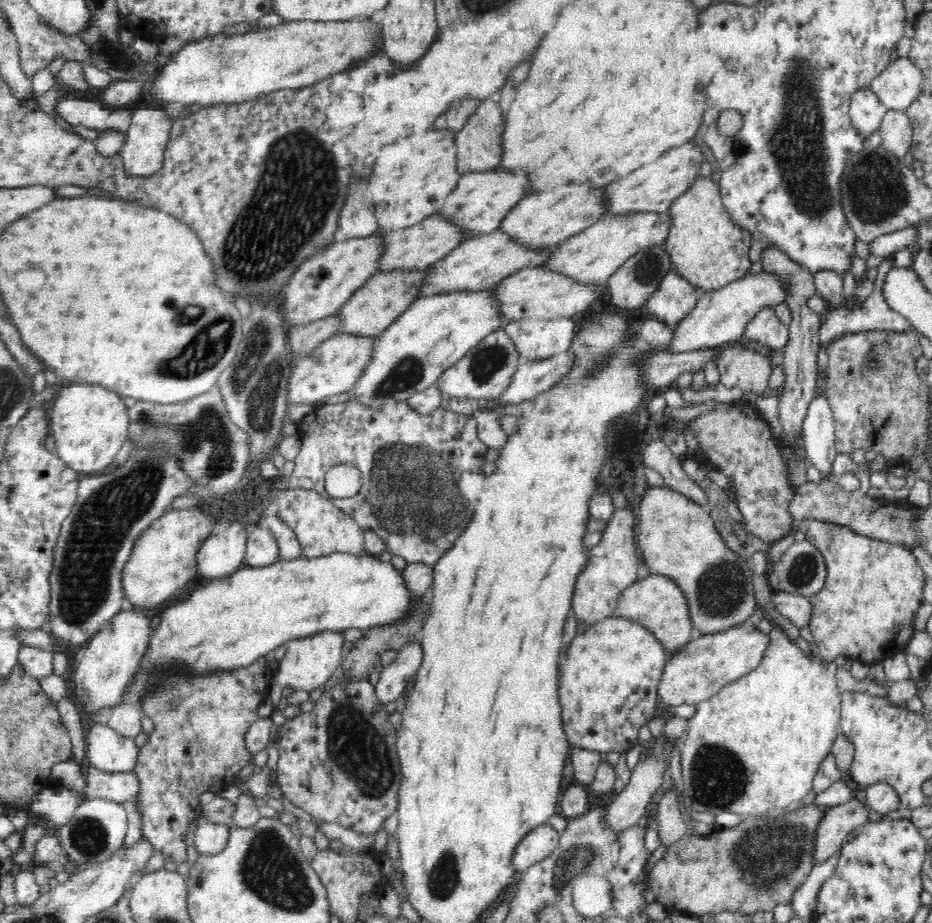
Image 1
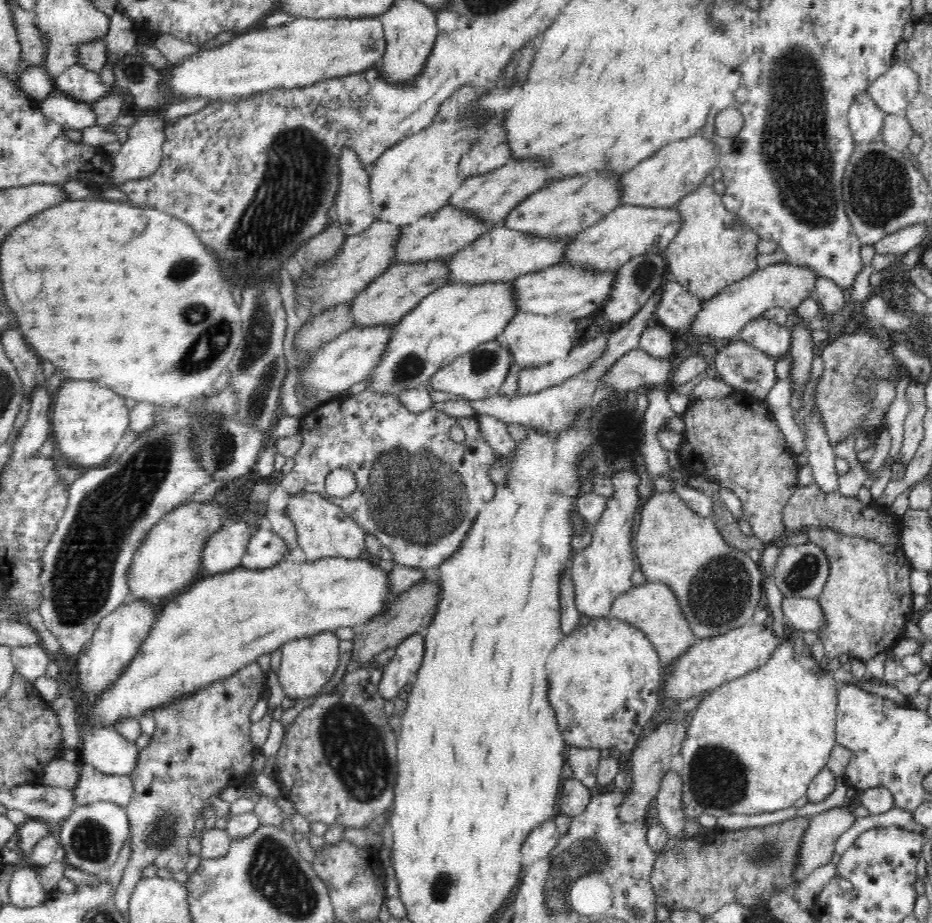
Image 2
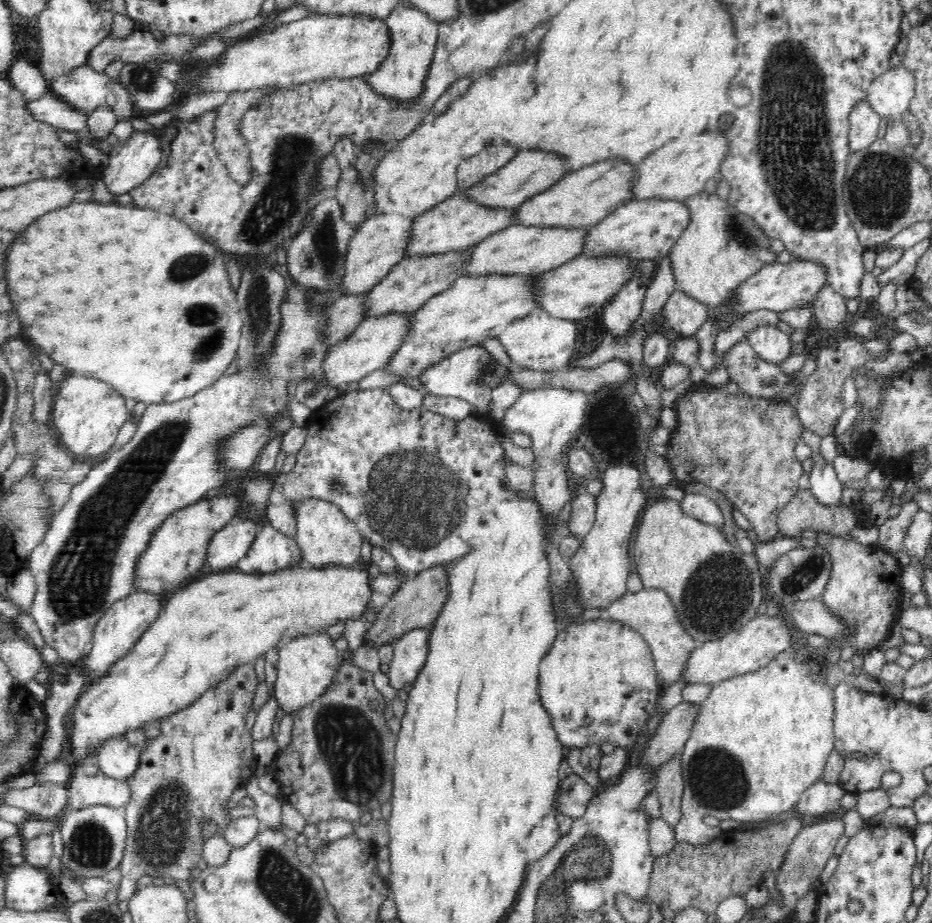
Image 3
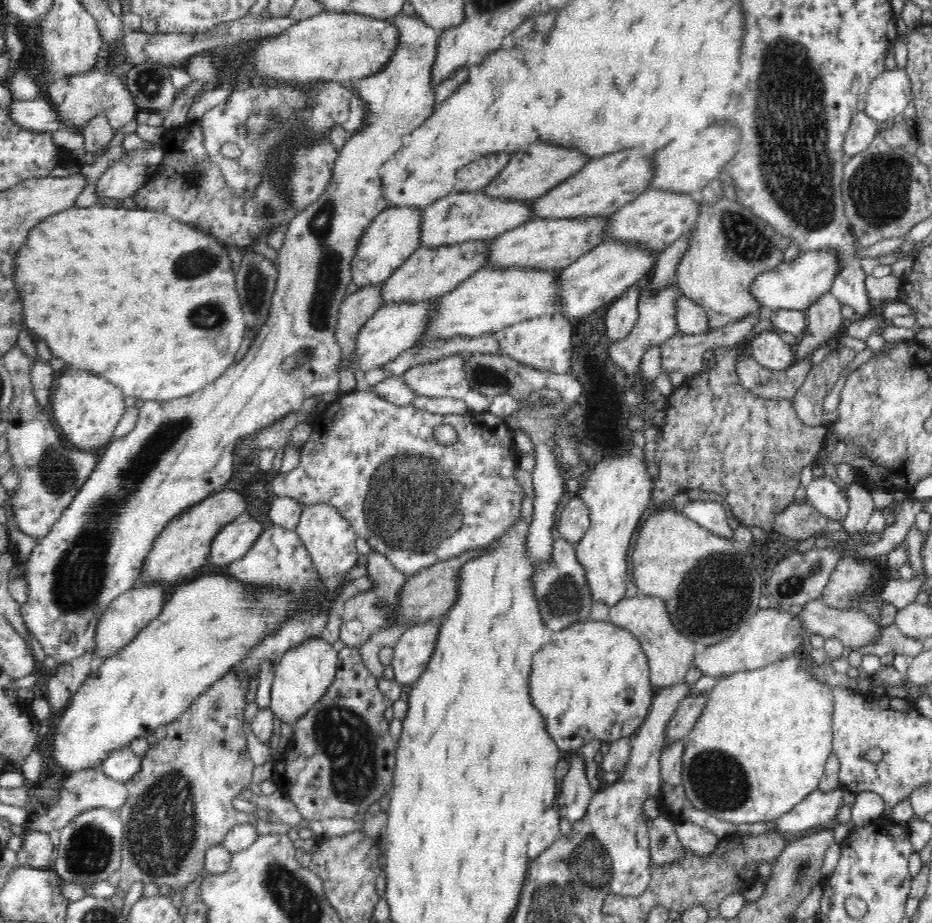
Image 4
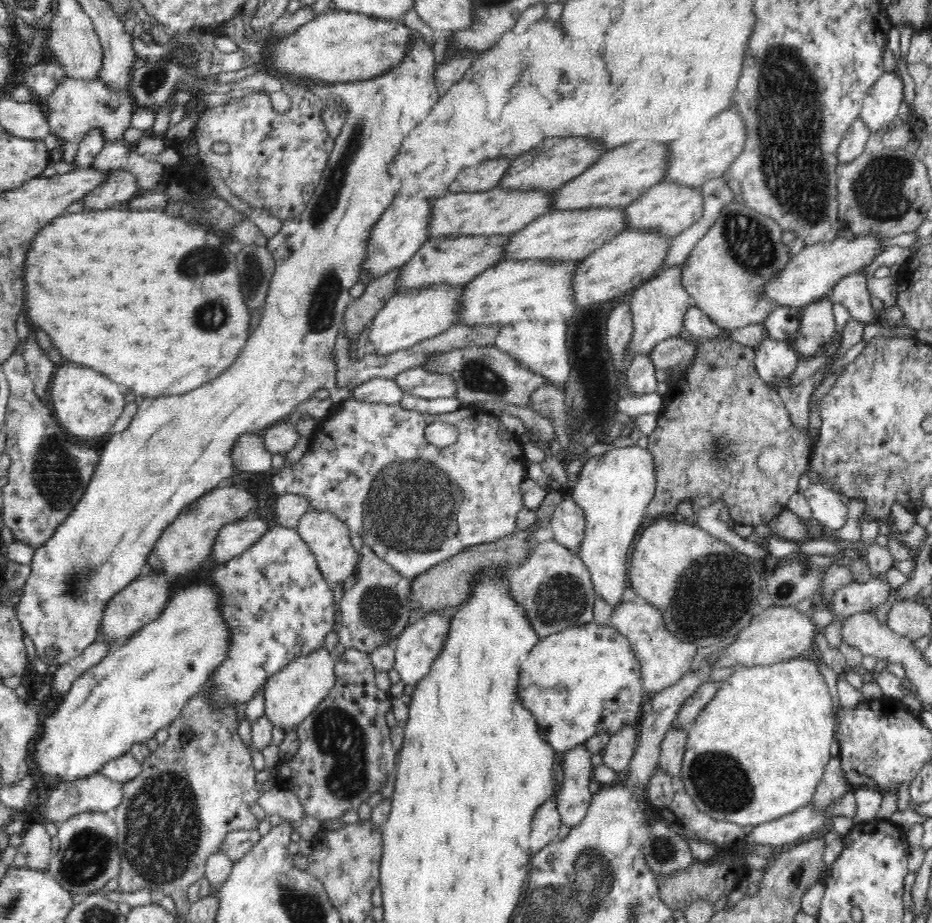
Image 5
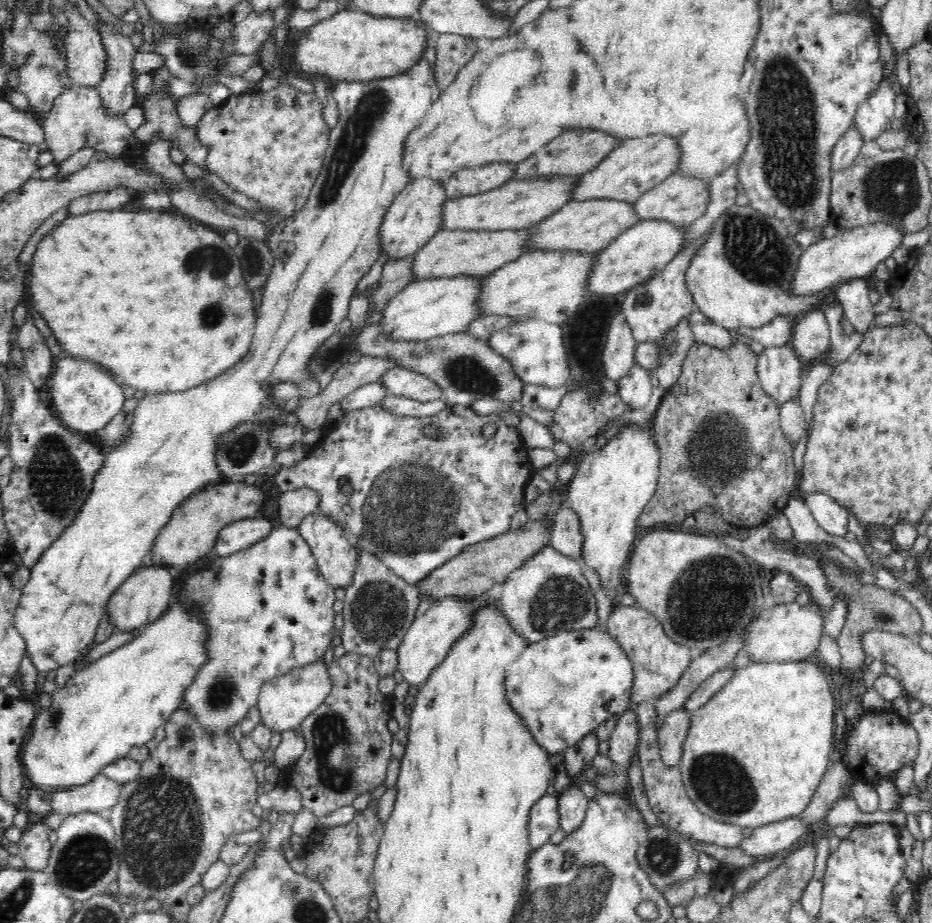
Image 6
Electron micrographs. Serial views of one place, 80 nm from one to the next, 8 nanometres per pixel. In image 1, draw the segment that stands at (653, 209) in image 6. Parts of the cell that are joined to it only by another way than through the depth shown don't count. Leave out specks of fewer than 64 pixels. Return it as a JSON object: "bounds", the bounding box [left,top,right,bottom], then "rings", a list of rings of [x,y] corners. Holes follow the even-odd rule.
{"bounds":[546,211,672,286],"rings":[[[669,211],[656,214],[655,212],[635,212],[628,214],[608,214],[604,218],[598,219],[592,226],[582,232],[567,238],[554,248],[552,258],[548,258],[546,268],[566,274],[568,278],[574,278],[576,282],[595,283],[596,286],[607,286],[608,280],[618,269],[620,269],[629,259],[640,254],[642,250],[648,250],[656,245],[664,245],[668,233],[672,226]]]}

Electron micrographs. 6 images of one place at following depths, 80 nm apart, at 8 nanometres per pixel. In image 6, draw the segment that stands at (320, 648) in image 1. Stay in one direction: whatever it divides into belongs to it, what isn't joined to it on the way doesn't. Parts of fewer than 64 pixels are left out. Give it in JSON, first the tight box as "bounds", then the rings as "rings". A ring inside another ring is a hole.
{"bounds":[257,659,332,733],"rings":[[[320,659],[314,665],[296,669],[283,677],[274,678],[272,682],[262,685],[257,697],[257,706],[260,711],[261,721],[276,733],[285,730],[298,729],[304,719],[312,714],[330,694],[332,682],[329,681],[329,668]]]}

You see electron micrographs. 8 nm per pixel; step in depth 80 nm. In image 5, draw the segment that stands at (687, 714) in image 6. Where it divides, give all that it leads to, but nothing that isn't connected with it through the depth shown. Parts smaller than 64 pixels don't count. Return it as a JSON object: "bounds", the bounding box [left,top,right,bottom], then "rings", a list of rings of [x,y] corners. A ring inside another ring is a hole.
{"bounds":[658,725,688,776],"rings":[[[672,725],[662,740],[658,765],[670,776],[681,775],[687,736],[688,728],[684,729]]]}

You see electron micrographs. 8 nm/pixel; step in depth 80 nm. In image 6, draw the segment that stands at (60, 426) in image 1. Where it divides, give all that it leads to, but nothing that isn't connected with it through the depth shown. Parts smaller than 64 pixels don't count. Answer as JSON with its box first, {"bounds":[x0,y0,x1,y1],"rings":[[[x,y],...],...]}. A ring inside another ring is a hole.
{"bounds":[50,358,124,436],"rings":[[[62,358],[54,366],[54,376],[50,380],[52,407],[64,427],[84,436],[90,430],[105,426],[113,415],[122,410],[124,394],[122,382],[112,378],[108,372],[98,370],[96,364],[88,364],[74,358]]]}

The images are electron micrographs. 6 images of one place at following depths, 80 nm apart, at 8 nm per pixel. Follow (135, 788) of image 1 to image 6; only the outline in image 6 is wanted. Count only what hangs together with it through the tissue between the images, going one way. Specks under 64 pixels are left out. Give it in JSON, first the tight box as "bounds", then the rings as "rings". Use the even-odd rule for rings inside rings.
{"bounds":[48,772,121,817],"rings":[[[100,772],[86,785],[51,794],[48,802],[50,812],[66,817],[78,813],[101,813],[116,806],[120,793],[121,784]]]}

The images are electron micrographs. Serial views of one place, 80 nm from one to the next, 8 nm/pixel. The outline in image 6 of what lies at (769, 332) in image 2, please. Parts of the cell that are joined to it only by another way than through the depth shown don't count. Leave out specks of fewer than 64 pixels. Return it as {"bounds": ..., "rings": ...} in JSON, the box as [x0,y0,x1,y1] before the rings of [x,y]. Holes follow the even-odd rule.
{"bounds":[757,344,803,408],"rings":[[[789,344],[757,348],[757,375],[760,386],[779,408],[799,396],[803,374],[800,359]]]}

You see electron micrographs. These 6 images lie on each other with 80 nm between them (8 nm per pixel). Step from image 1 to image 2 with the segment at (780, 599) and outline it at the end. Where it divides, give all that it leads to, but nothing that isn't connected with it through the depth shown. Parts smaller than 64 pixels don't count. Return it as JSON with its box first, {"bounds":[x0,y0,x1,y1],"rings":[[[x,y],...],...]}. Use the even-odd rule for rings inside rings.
{"bounds":[782,598,827,632],"rings":[[[783,598],[782,613],[787,626],[799,631],[818,632],[827,628],[823,608],[817,599],[810,598]]]}

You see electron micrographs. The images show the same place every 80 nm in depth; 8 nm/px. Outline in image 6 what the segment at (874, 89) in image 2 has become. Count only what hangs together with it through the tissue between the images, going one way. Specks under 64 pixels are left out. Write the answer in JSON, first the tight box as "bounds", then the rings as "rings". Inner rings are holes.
{"bounds":[854,78,896,142],"rings":[[[883,78],[871,96],[858,107],[854,129],[860,133],[862,142],[877,141],[880,134],[890,130],[896,112],[894,109],[896,96],[890,81]]]}

